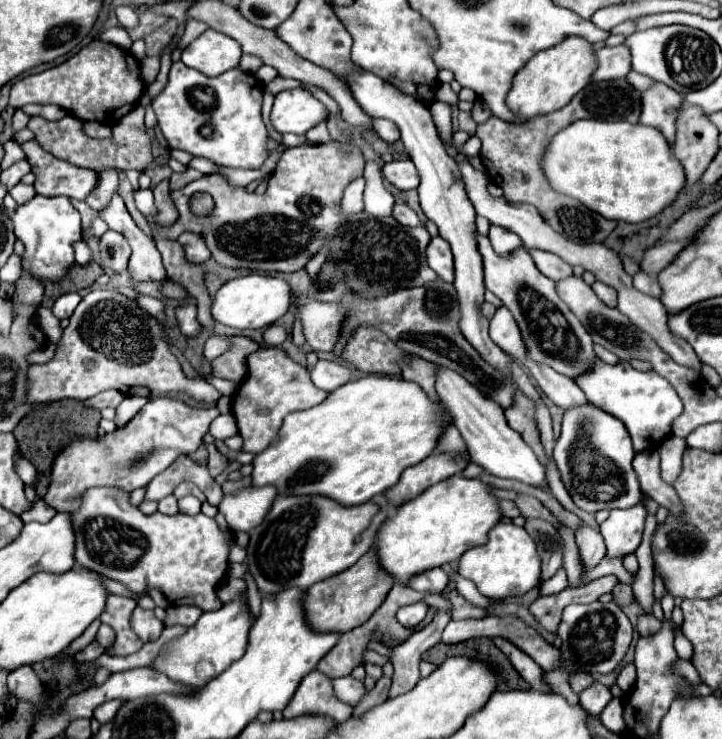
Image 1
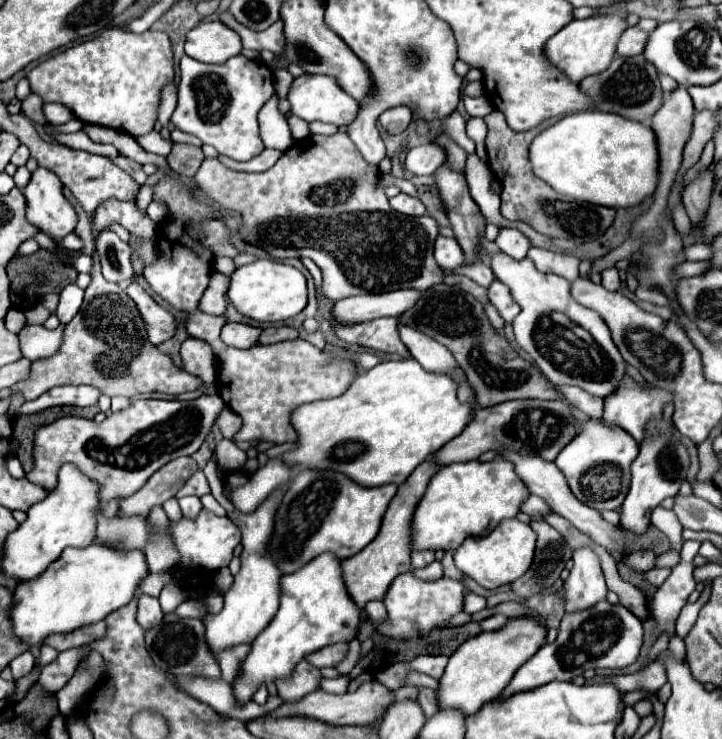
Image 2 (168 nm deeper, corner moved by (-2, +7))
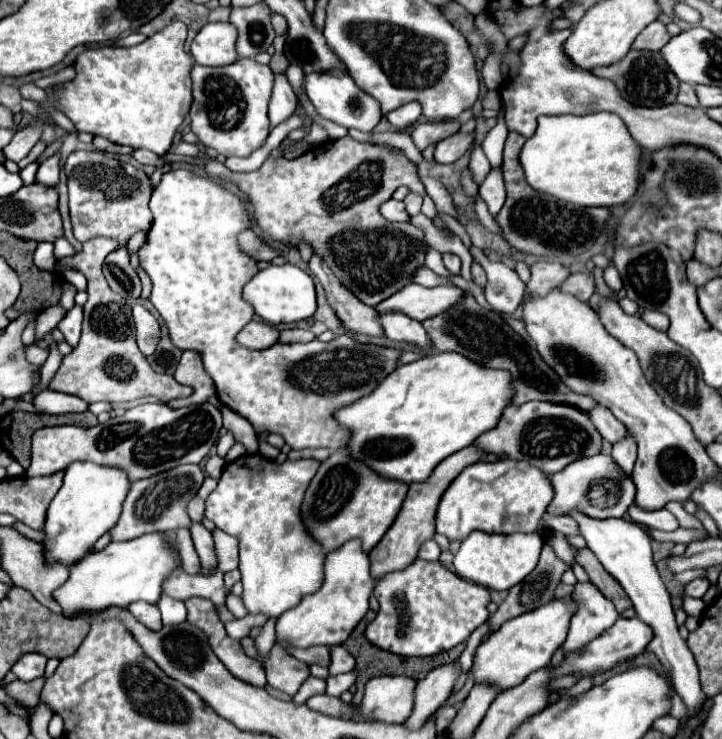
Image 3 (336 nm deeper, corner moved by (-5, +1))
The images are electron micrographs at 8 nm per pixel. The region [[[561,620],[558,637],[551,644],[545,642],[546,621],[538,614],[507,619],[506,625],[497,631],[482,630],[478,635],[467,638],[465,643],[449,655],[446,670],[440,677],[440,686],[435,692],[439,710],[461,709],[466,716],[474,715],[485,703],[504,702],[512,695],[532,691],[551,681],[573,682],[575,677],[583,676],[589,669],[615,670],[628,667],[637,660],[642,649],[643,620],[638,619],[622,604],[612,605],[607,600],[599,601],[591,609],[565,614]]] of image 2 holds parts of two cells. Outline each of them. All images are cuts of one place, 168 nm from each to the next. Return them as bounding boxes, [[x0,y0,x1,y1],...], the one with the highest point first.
[[492,601,644,702],[435,615,546,716]]

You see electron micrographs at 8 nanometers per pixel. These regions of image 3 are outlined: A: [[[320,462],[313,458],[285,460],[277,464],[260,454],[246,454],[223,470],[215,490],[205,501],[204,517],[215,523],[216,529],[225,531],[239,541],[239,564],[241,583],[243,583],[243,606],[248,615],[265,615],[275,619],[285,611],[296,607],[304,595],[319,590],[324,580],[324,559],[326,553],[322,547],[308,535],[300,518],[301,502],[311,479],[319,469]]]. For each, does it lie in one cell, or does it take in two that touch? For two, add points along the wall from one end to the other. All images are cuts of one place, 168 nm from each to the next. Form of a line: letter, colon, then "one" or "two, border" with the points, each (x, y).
A: one

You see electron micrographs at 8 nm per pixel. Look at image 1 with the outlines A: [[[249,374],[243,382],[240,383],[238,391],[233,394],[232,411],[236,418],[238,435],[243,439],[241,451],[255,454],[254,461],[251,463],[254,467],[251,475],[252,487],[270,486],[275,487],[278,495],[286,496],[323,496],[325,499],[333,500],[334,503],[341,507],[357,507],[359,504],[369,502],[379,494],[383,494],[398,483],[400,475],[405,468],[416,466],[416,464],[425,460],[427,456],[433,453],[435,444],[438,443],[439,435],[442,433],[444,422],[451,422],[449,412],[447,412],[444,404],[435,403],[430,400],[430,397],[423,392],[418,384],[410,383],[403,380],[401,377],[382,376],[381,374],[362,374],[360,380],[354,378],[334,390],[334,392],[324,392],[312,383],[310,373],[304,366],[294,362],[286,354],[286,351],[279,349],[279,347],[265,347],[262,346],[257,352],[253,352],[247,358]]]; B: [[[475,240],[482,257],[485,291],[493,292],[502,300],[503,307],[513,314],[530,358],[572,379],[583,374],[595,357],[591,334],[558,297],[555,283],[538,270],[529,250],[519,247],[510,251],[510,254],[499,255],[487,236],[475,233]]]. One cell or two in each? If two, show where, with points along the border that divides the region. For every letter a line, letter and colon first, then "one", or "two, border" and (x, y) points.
A: two, border (327, 393), (317, 404), (288, 413), (272, 441), (255, 454)
B: one

